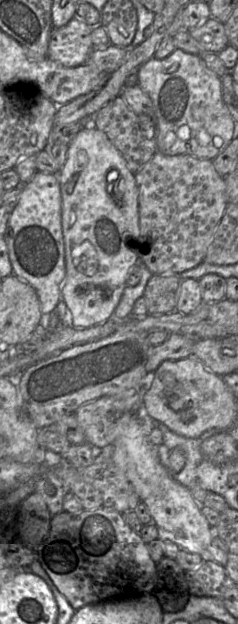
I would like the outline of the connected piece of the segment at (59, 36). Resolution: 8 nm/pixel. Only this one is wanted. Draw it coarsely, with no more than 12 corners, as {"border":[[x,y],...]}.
{"border":[[74,17],[51,31],[48,58],[67,68],[86,63],[93,27]]}

